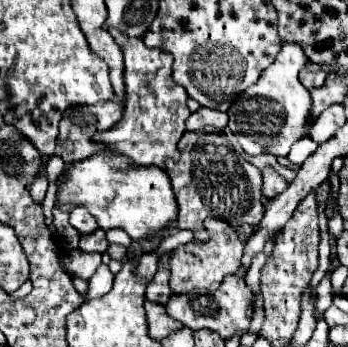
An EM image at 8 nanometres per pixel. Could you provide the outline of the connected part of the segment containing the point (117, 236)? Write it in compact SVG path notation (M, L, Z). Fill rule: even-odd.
M110 229L106 233L106 237L108 237L108 243L118 243L118 245L124 245L124 247L130 247L130 243L132 243L132 239L122 229Z

